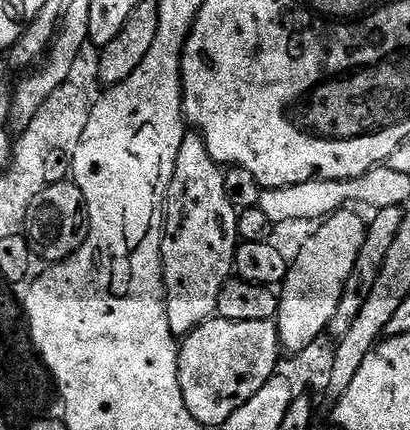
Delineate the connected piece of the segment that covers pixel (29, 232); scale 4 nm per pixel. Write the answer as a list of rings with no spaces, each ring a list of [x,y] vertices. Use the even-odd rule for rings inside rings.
[[[69,180],[45,185],[43,190],[36,195],[31,206],[28,207],[24,236],[30,245],[31,254],[35,258],[43,257],[46,263],[57,263],[67,261],[85,243],[89,230],[90,217],[86,213],[86,200],[80,191],[80,187],[74,184],[73,180]]]

